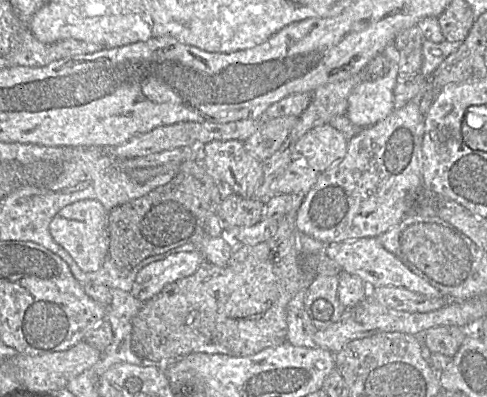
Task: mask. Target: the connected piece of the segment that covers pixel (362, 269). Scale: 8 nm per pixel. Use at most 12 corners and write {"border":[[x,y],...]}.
{"border":[[376,237],[327,244],[326,255],[369,287],[444,297]]}

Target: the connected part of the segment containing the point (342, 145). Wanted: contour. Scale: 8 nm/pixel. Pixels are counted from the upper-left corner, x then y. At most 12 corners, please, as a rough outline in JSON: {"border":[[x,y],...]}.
{"border":[[330,124],[309,130],[292,159],[322,173],[346,155]]}

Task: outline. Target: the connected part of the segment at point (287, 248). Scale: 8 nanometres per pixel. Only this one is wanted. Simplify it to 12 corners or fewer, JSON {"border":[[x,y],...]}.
{"border":[[296,212],[167,285],[132,320],[164,364],[287,342],[286,308],[313,282]]}

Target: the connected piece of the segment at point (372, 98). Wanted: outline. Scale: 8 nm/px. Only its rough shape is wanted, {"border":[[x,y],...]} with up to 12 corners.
{"border":[[398,62],[350,93],[346,116],[367,128],[395,109]]}

